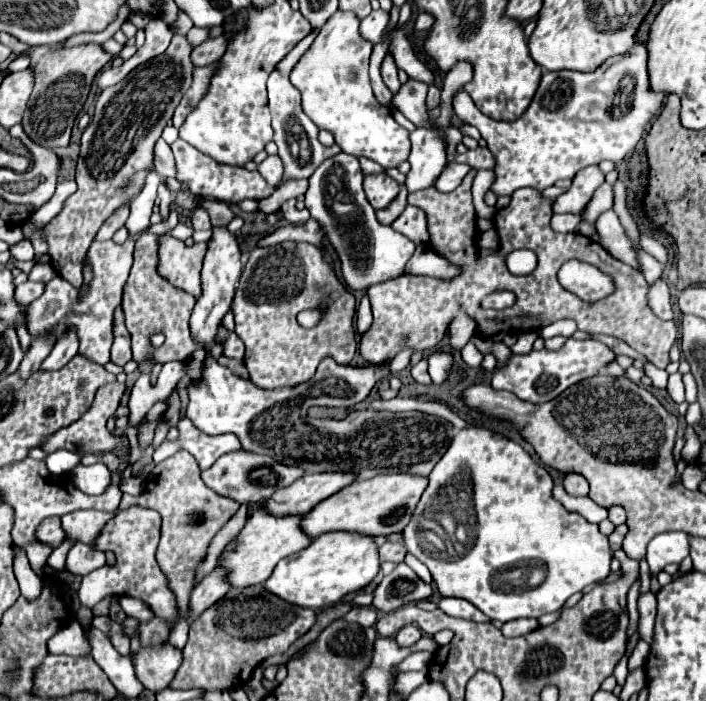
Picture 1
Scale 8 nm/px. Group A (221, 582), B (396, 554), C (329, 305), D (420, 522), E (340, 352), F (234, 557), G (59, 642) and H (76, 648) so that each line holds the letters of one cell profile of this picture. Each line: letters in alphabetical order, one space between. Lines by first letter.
A
B
C E
D
F
G H

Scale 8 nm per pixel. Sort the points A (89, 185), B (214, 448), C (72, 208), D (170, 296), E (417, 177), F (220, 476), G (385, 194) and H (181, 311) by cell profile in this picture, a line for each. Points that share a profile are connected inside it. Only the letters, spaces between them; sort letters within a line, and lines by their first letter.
A C
B
D H
E
F
G

